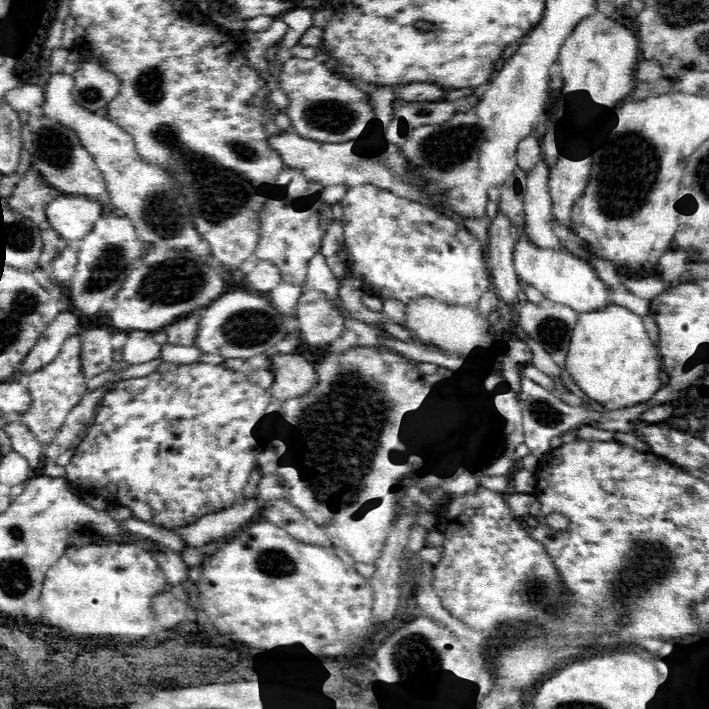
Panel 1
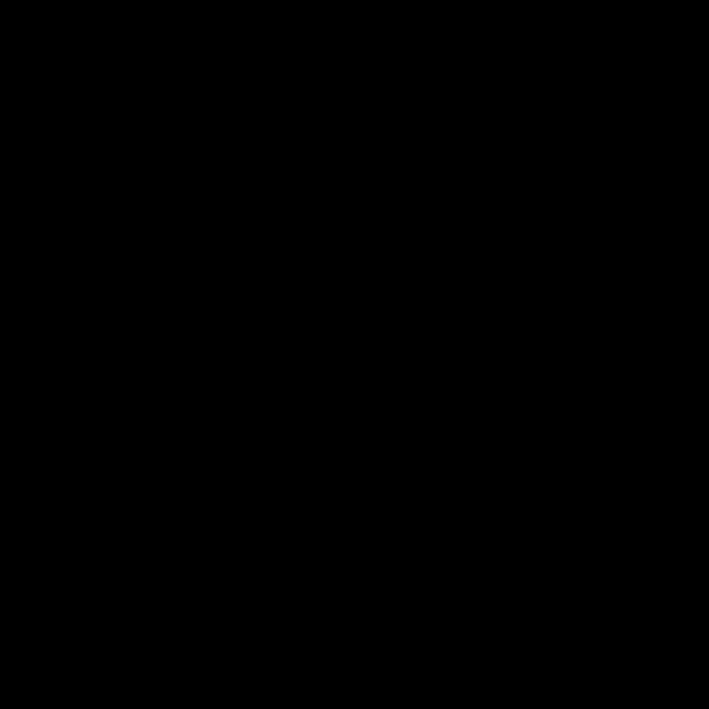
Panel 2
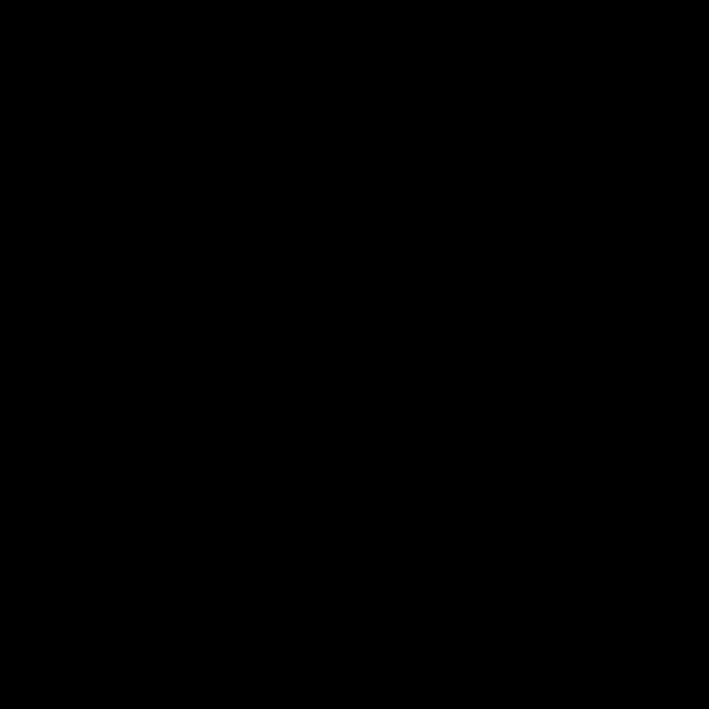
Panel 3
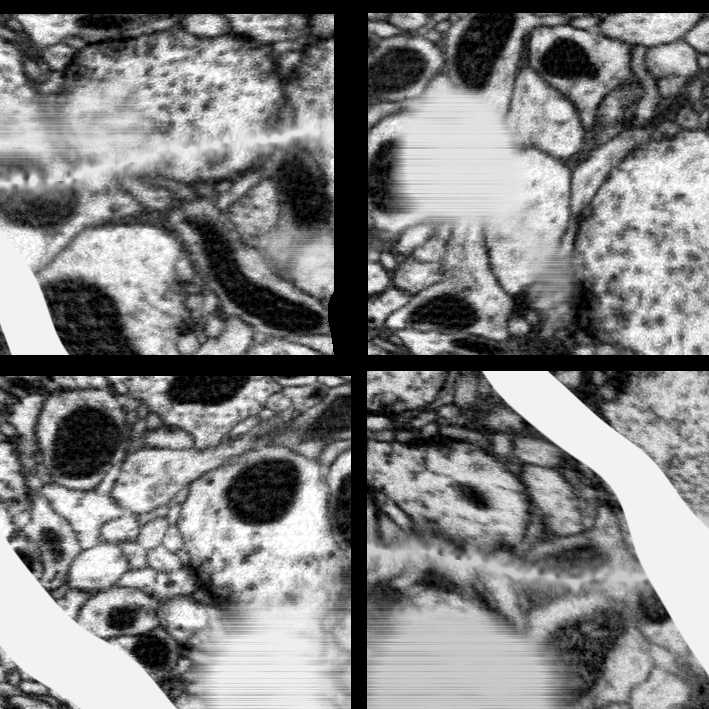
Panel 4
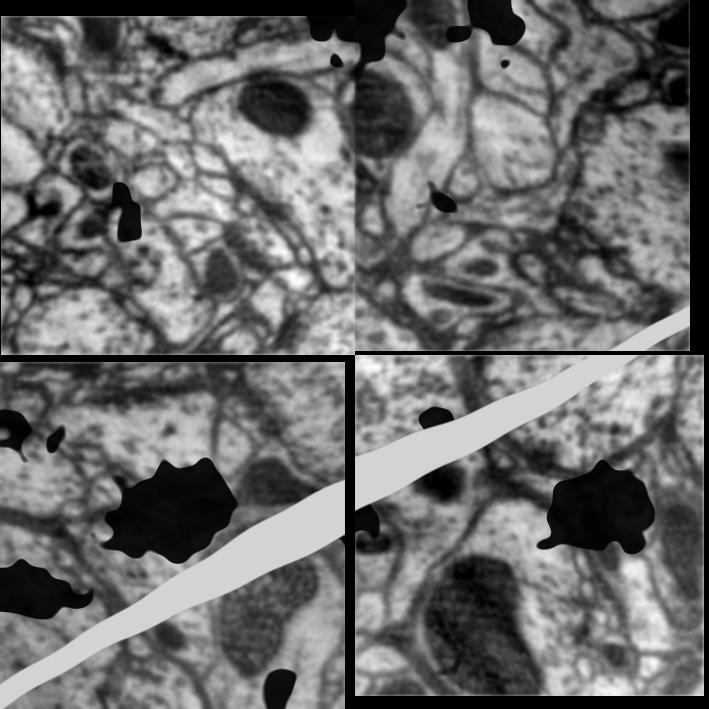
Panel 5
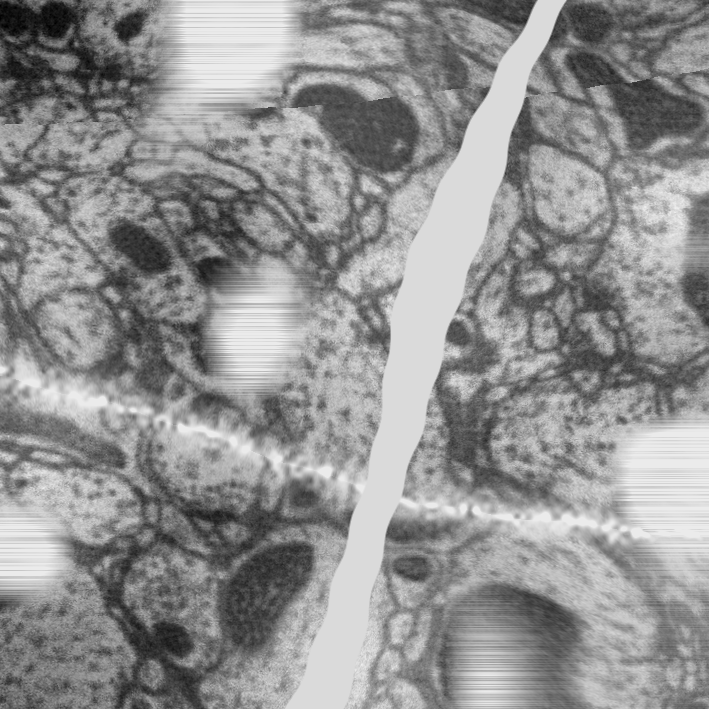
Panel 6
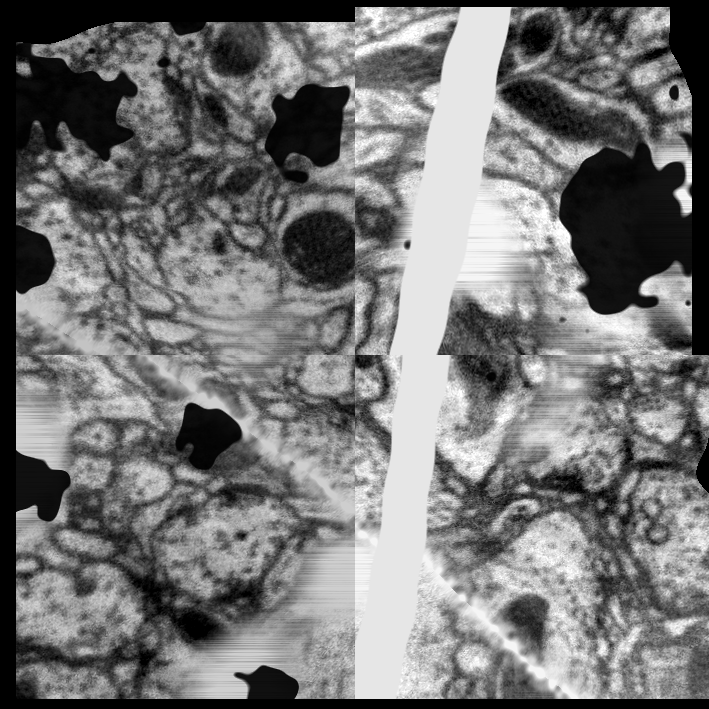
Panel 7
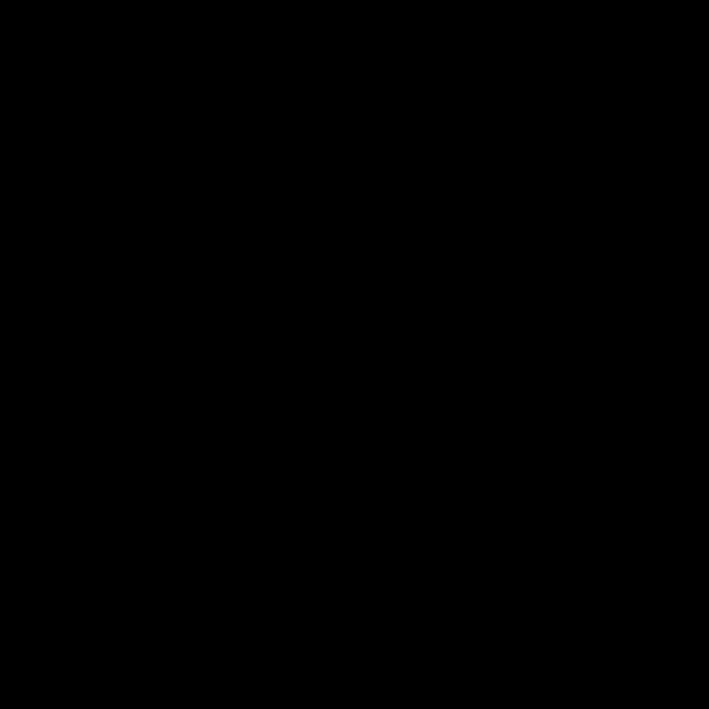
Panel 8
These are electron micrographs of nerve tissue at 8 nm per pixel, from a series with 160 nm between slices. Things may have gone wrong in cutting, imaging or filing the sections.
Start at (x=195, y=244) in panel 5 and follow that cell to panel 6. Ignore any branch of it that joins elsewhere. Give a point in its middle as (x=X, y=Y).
(x=179, y=214)

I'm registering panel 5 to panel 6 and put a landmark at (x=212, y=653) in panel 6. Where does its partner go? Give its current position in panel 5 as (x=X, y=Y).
(x=208, y=643)

